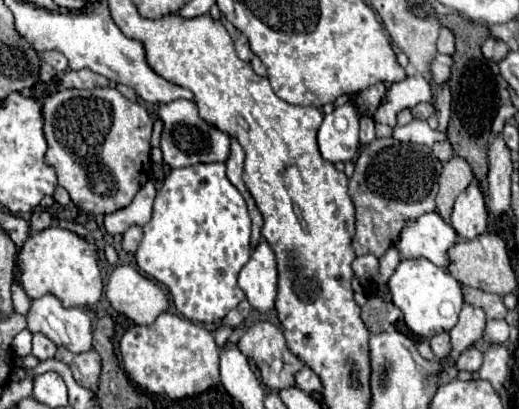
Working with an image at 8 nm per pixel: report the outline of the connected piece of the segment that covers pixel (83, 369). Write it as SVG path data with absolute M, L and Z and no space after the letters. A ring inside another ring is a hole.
M58 347L58 359L70 365L74 379L90 389L96 391L98 377L100 377L100 355L96 351L86 351L86 353L72 353L64 347Z

